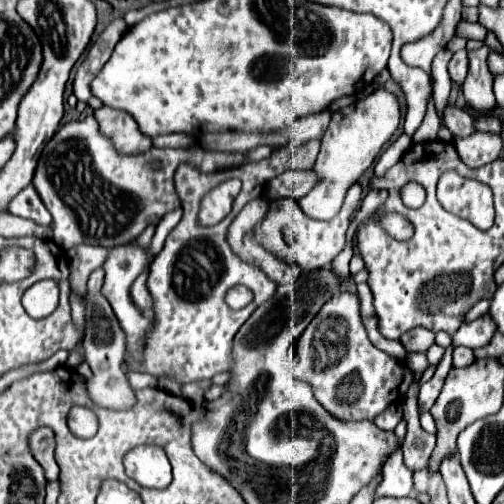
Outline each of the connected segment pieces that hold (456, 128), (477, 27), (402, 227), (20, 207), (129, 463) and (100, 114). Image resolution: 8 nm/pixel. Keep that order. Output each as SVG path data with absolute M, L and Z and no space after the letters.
M446 107L444 113L444 121L446 127L450 129L450 133L454 135L454 139L462 139L462 137L470 137L476 133L476 125L474 125L474 115L456 107Z
M462 20L456 27L456 35L467 39L484 41L486 37L486 28L478 22L469 23Z
M386 213L380 217L380 225L382 229L394 237L394 239L400 239L400 241L406 241L412 237L412 231L414 227L410 225L410 221L406 217L402 217L400 213Z
M30 183L23 190L8 203L8 213L12 215L18 215L18 217L24 217L24 219L32 219L34 223L38 225L44 225L44 223L52 223L52 215L50 211L44 207L40 195L36 193L36 190Z
M138 445L124 457L126 475L134 477L152 477L152 481L170 481L172 469L166 457L166 451L160 445Z
M102 107L94 111L94 117L98 119L102 133L114 139L114 147L118 147L118 151L142 153L152 147L150 137L140 131L138 123L126 111Z

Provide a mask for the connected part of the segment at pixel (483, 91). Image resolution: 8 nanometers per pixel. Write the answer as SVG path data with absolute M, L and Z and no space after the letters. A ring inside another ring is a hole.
M482 47L478 51L470 51L470 69L468 77L462 85L462 93L466 103L480 113L494 113L496 109L496 97L494 97L494 77L488 71L488 55L492 53L492 47Z

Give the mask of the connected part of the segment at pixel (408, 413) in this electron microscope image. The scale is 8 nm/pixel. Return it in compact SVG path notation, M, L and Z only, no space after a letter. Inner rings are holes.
M418 379L416 383L410 385L410 391L402 403L404 407L404 417L408 421L408 433L402 441L402 453L404 453L404 465L410 471L420 471L428 467L430 455L436 447L436 437L428 435L420 427L420 417L418 417Z

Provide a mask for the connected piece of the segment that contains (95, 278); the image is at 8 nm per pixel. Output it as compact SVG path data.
M102 269L92 271L92 275L88 279L86 311L84 311L86 331L84 331L84 339L82 339L84 359L88 361L88 365L94 371L94 377L88 381L88 393L94 399L94 403L98 403L102 407L126 409L126 407L132 407L134 405L134 391L128 385L128 379L126 379L126 375L122 371L122 363L124 363L122 329L118 327L118 319L112 313L112 307L110 307L108 299L100 293L102 283L104 283L104 271Z

